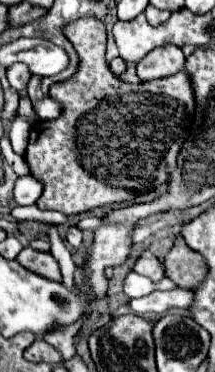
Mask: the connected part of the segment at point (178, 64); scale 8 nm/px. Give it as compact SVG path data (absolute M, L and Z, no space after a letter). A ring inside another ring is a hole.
M161 46L153 52L149 52L139 64L137 64L137 76L141 82L145 80L157 80L165 76L173 76L181 72L185 66L183 50L177 46Z

